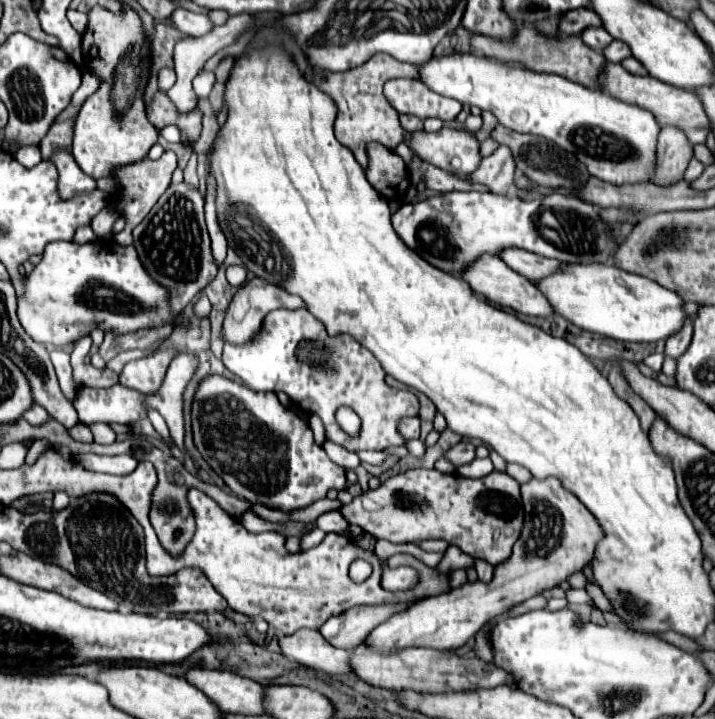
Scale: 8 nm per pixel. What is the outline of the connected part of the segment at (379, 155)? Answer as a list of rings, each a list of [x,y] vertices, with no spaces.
[[[381,143],[367,145],[367,155],[367,181],[371,183],[371,187],[379,191],[385,199],[403,199],[411,185],[411,181],[407,181],[405,161]]]

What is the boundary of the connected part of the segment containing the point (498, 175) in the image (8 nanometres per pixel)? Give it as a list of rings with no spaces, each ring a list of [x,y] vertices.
[[[501,145],[493,155],[485,157],[475,173],[469,175],[473,181],[483,181],[489,185],[491,193],[509,195],[515,181],[515,161],[511,149]]]

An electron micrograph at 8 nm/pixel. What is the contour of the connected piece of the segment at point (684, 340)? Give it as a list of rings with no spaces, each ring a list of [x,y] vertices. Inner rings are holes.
[[[687,321],[687,329],[683,329],[683,333],[677,333],[675,337],[671,337],[671,341],[667,341],[665,355],[679,359],[691,345],[691,335],[693,335],[693,327],[691,327],[691,321]]]

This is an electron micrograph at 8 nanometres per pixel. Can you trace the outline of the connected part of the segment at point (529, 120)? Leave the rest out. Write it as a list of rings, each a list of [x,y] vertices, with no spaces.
[[[453,53],[445,57],[433,57],[423,65],[421,81],[435,93],[443,97],[451,97],[459,103],[477,105],[479,109],[491,111],[497,121],[513,129],[517,133],[529,133],[545,137],[547,141],[557,143],[563,151],[573,153],[579,163],[587,167],[587,171],[611,185],[625,185],[625,183],[651,183],[657,169],[657,135],[659,123],[657,119],[637,105],[627,105],[603,91],[583,87],[575,81],[569,81],[561,75],[551,73],[535,73],[529,69],[513,69],[505,63],[497,63],[493,59],[483,59],[473,53]]]

